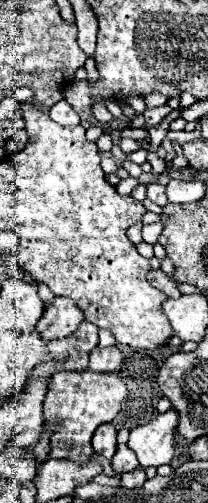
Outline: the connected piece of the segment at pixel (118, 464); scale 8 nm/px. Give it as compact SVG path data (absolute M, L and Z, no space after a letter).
M120 444L118 446L118 452L114 454L114 458L110 460L112 464L112 470L116 474L124 474L124 472L132 472L138 468L138 460L136 460L136 454L132 450L126 448L126 444Z

